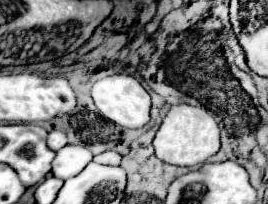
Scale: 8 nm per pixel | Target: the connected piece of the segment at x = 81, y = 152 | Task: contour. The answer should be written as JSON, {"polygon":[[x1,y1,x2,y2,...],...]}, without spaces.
{"polygon":[[68,144,56,152,56,158,52,162,52,174,56,178,68,180,80,174,92,158,94,158,92,152,84,144,76,144,76,146]]}

